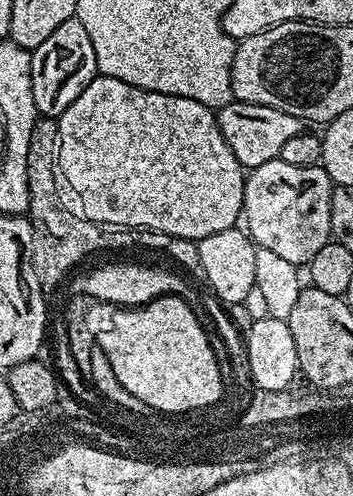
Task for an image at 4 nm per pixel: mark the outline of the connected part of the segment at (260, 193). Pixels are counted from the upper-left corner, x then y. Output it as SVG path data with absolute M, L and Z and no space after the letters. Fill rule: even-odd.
M280 159L268 161L259 167L248 170L245 178L245 190L243 191L243 225L250 237L253 239L253 244L258 249L266 249L272 251L275 255L280 255L283 259L287 259L287 263L298 267L308 266L311 259L315 259L315 255L319 255L319 251L323 251L325 245L330 244L330 227L331 227L331 199L334 191L333 180L327 175L327 171L322 169L320 164L312 165L311 167L294 167L292 163L283 163Z

